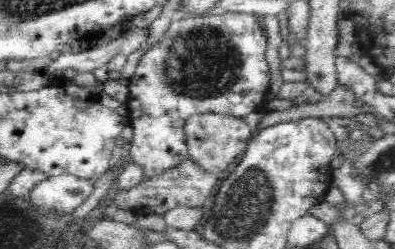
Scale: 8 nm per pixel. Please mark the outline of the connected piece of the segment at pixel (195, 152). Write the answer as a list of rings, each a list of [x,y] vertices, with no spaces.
[[[212,110],[190,117],[185,130],[190,158],[196,160],[202,168],[224,176],[245,151],[244,146],[251,137],[252,127],[243,116]]]

